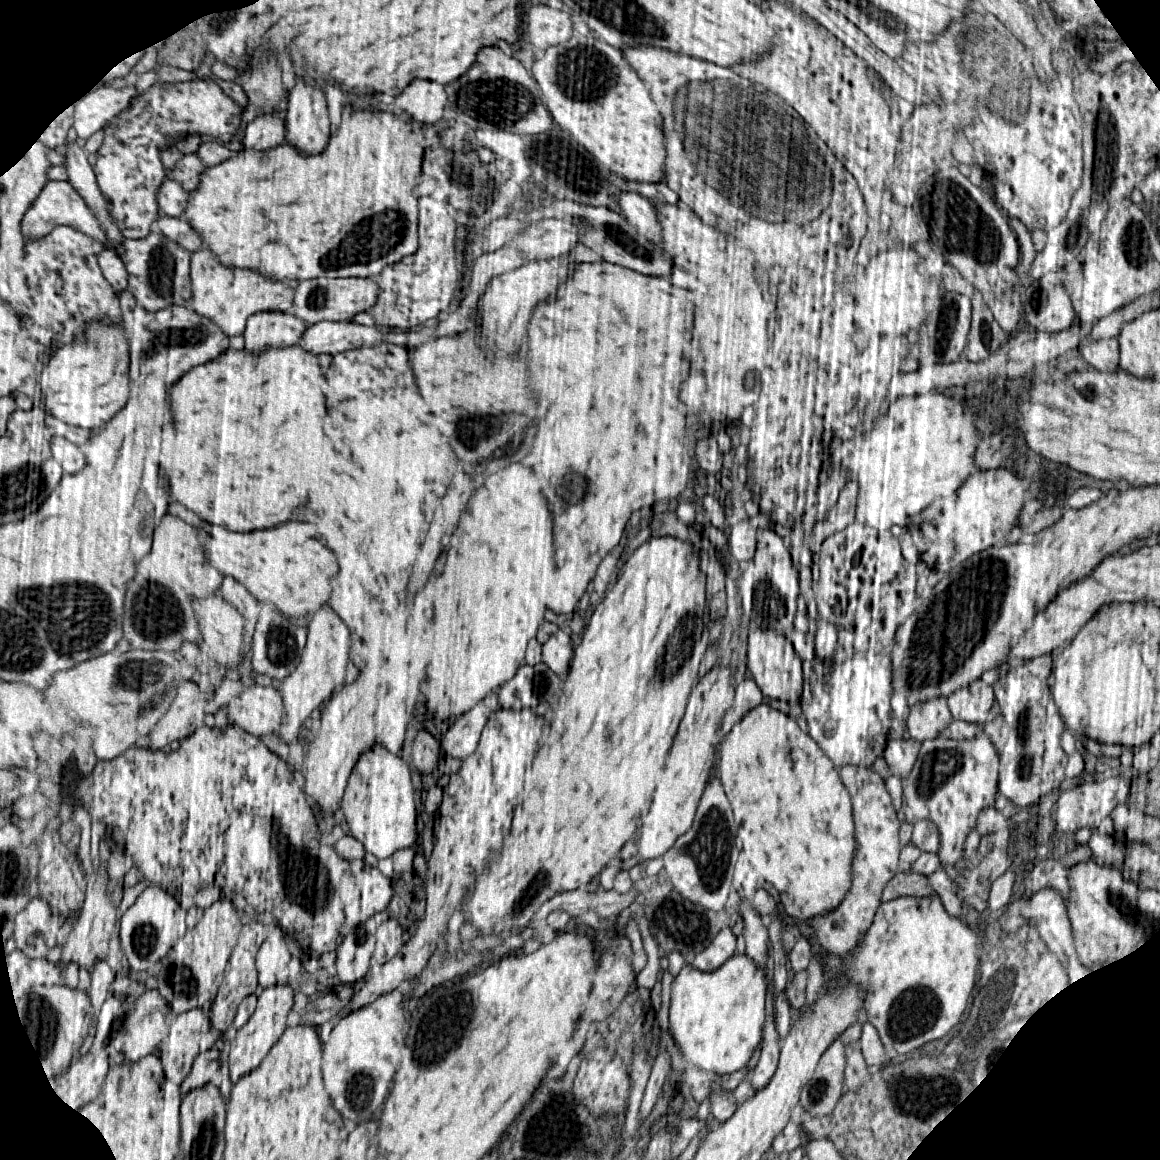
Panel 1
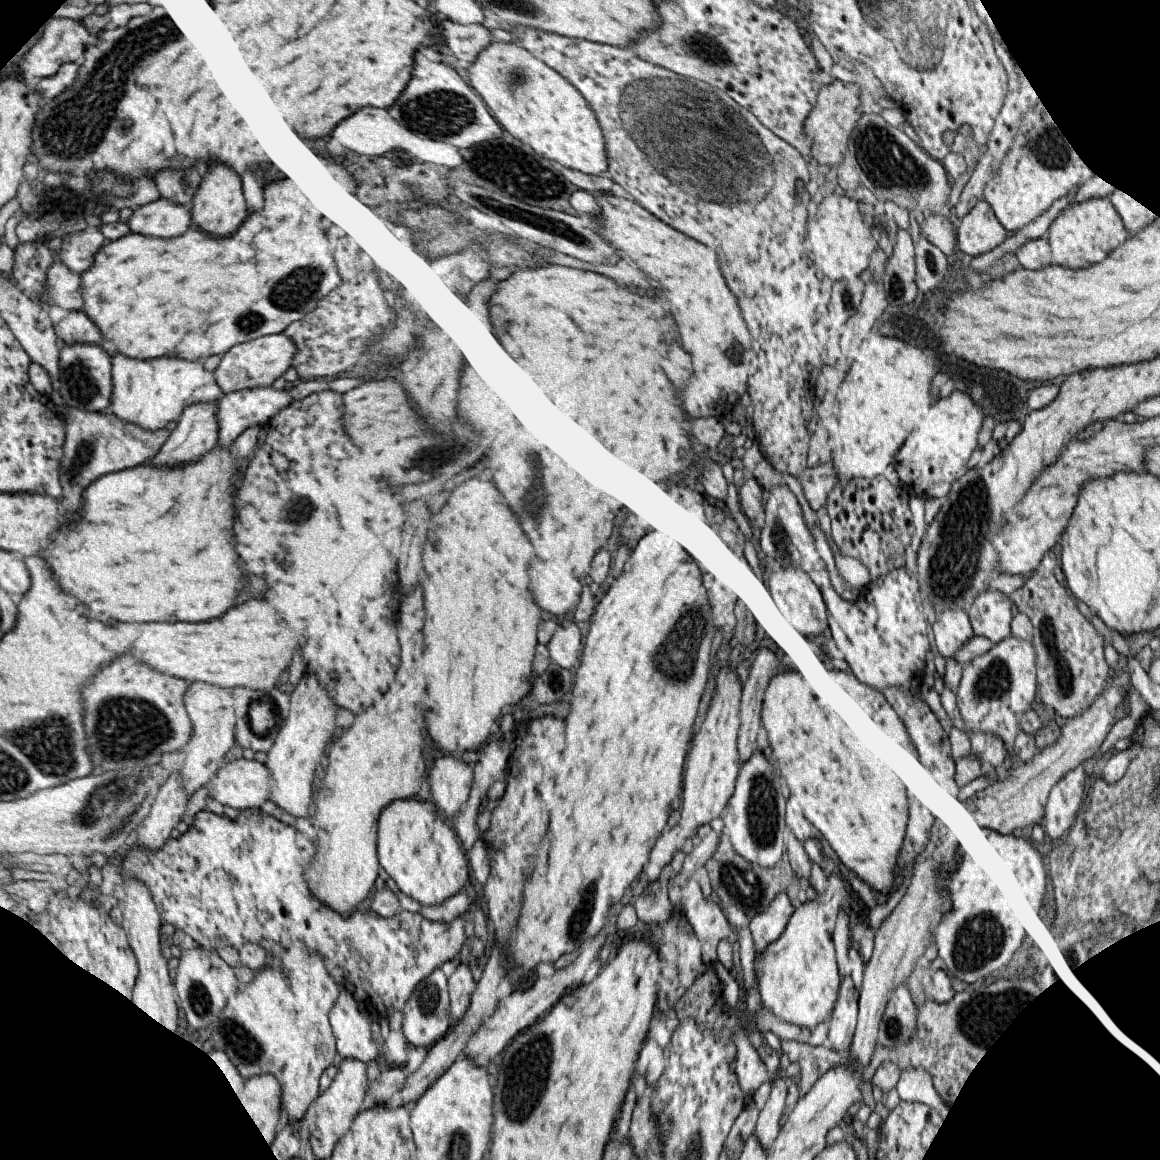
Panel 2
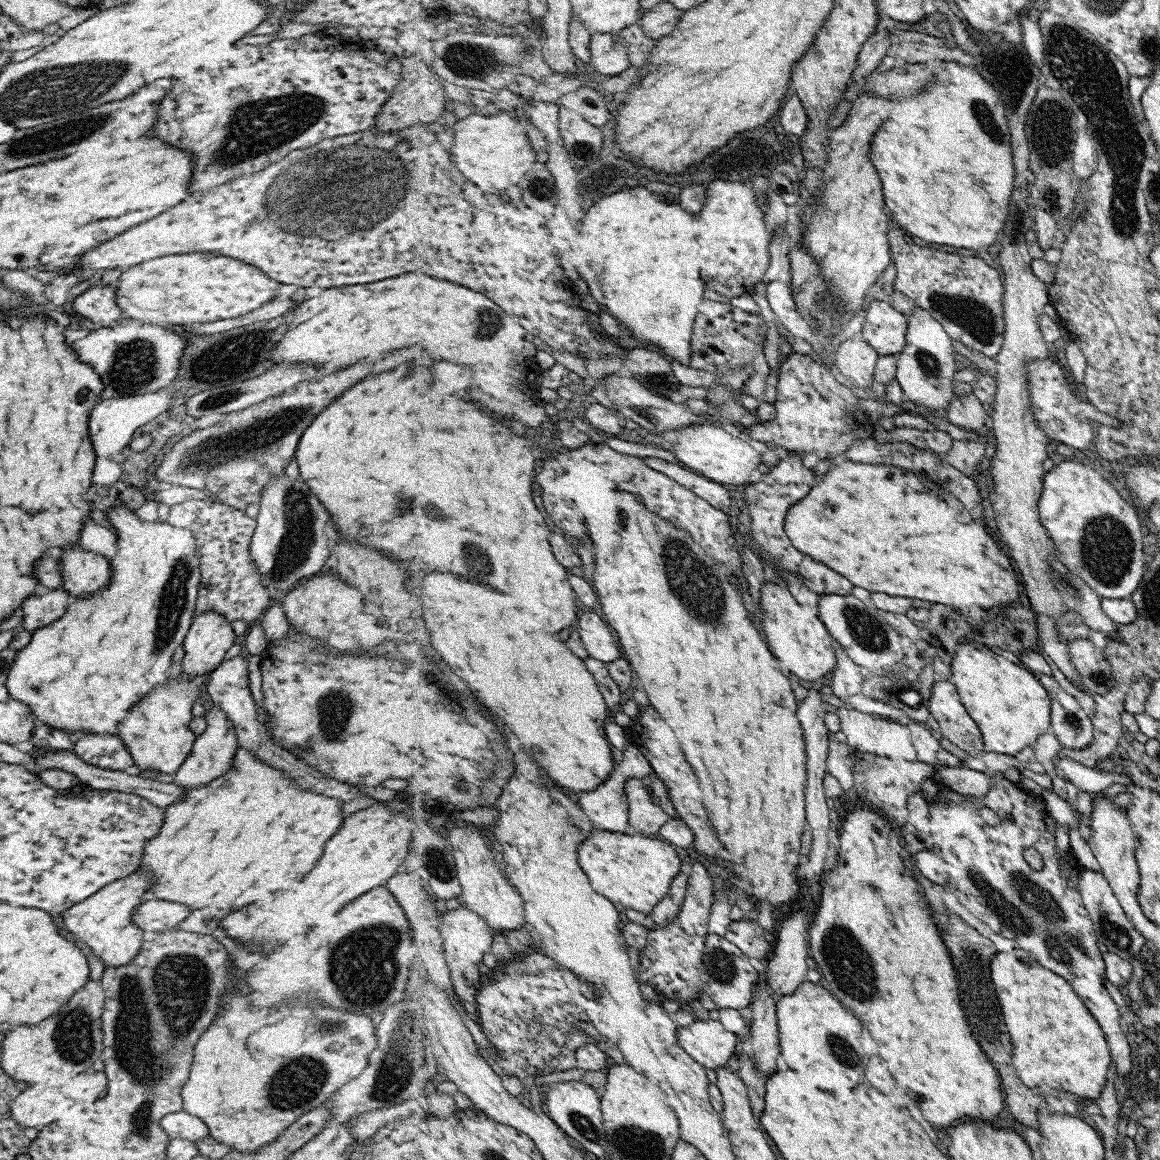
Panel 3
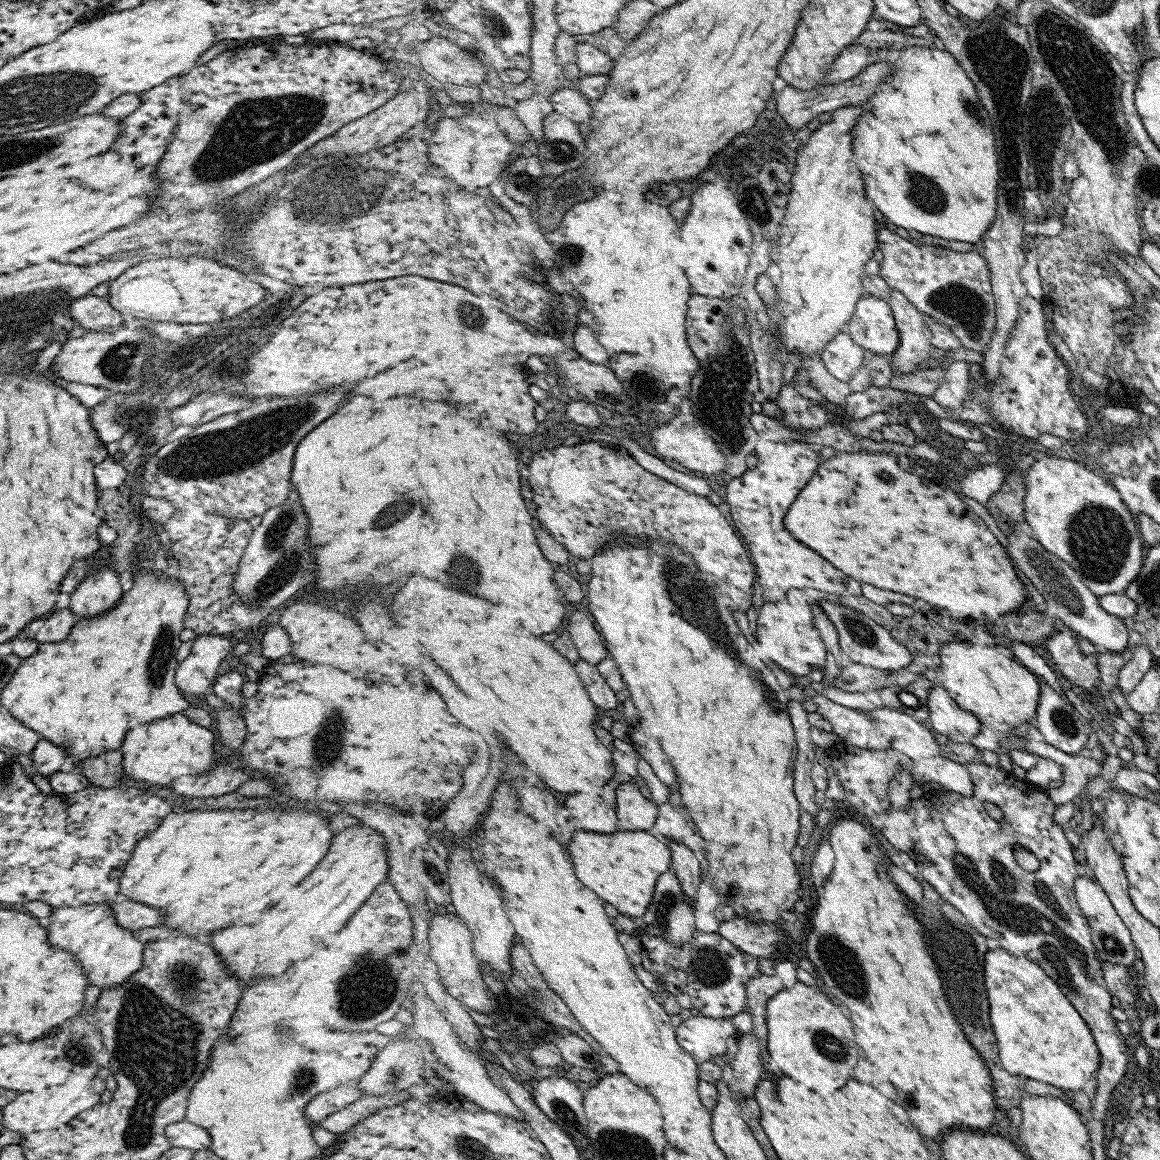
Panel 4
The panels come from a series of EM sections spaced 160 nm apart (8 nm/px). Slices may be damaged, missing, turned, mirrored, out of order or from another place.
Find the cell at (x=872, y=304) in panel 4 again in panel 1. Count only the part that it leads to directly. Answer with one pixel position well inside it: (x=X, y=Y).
(x=972, y=706)

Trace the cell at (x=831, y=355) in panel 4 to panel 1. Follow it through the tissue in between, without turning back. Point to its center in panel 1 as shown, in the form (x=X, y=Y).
(x=927, y=723)

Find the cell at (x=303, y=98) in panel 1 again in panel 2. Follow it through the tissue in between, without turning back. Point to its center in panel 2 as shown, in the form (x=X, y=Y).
(x=217, y=206)

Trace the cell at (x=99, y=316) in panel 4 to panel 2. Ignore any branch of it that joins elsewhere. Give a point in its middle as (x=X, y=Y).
(x=467, y=42)

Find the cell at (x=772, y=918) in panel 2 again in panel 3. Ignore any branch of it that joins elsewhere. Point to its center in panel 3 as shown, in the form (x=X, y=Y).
(x=947, y=706)

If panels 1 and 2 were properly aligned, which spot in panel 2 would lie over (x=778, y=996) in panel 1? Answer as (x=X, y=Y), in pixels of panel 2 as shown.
(x=849, y=956)

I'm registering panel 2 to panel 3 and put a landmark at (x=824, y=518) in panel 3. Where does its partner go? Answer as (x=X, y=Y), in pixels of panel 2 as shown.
(x=806, y=704)

